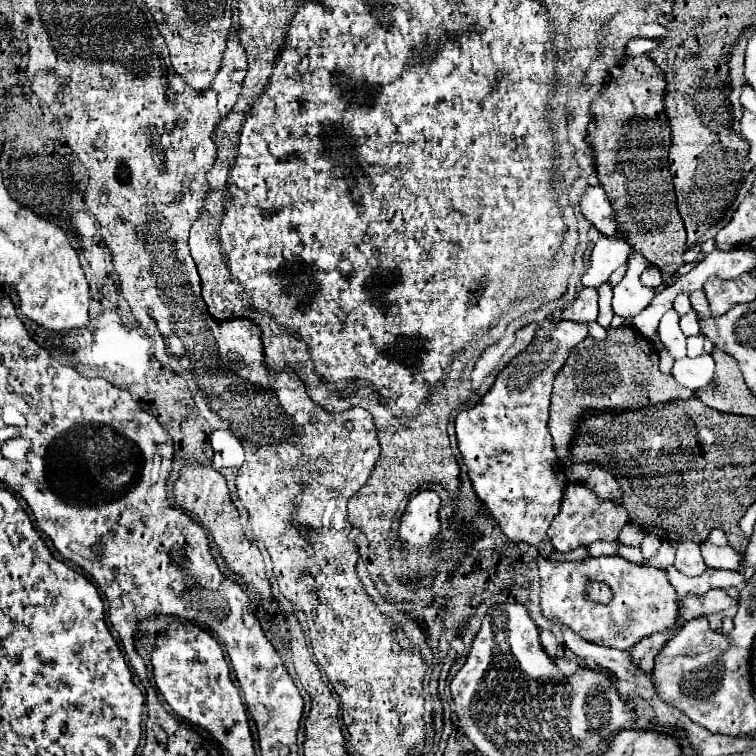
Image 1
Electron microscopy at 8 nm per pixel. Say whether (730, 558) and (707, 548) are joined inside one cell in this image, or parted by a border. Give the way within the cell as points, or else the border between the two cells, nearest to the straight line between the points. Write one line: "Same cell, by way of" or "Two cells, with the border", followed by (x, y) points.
Same cell, by way of (717, 559)

